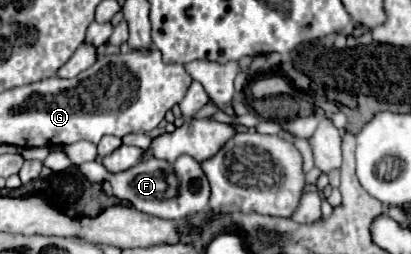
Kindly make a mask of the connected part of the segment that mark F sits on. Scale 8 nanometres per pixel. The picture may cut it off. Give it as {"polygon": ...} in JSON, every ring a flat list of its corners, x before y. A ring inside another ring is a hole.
{"polygon":[[180,156,176,162,166,162,166,160,148,160,132,166,130,170,112,174,110,178,114,196,120,200,128,200,136,210,164,218,164,220,182,220,190,216,192,212,198,214,208,208,208,198,210,198,210,186,206,182,206,174,202,174,202,166,194,162,190,156],[178,184,176,196,170,196,168,186]]}

